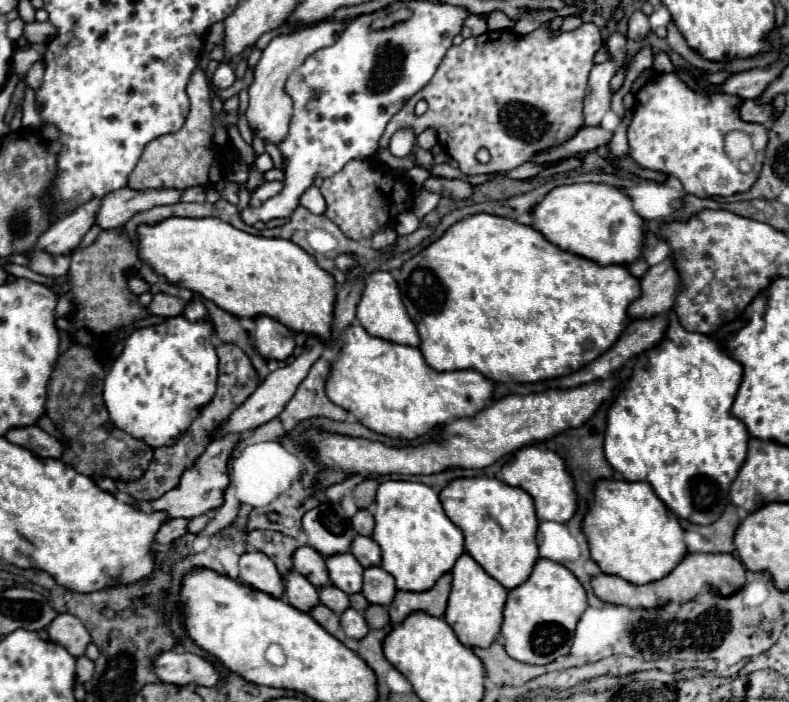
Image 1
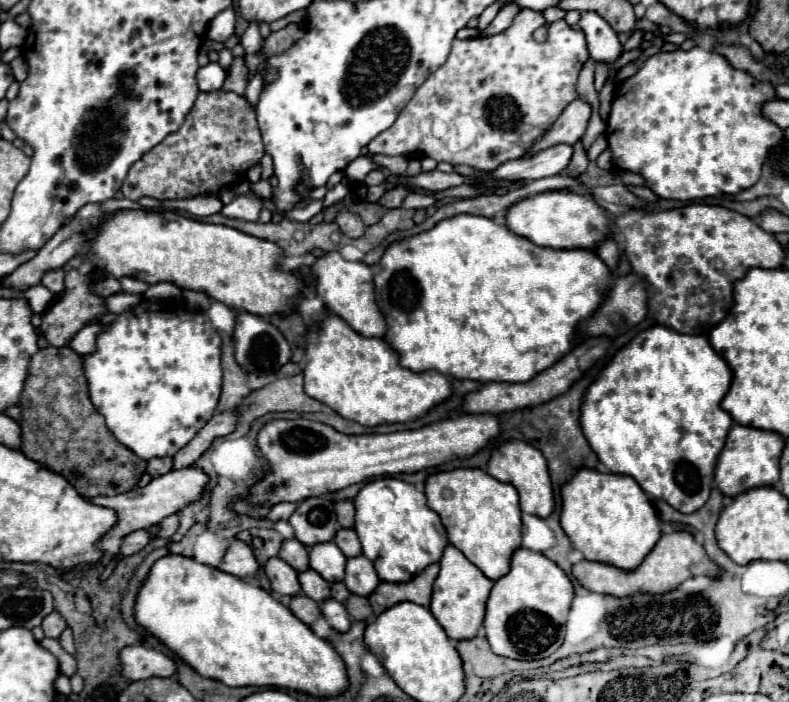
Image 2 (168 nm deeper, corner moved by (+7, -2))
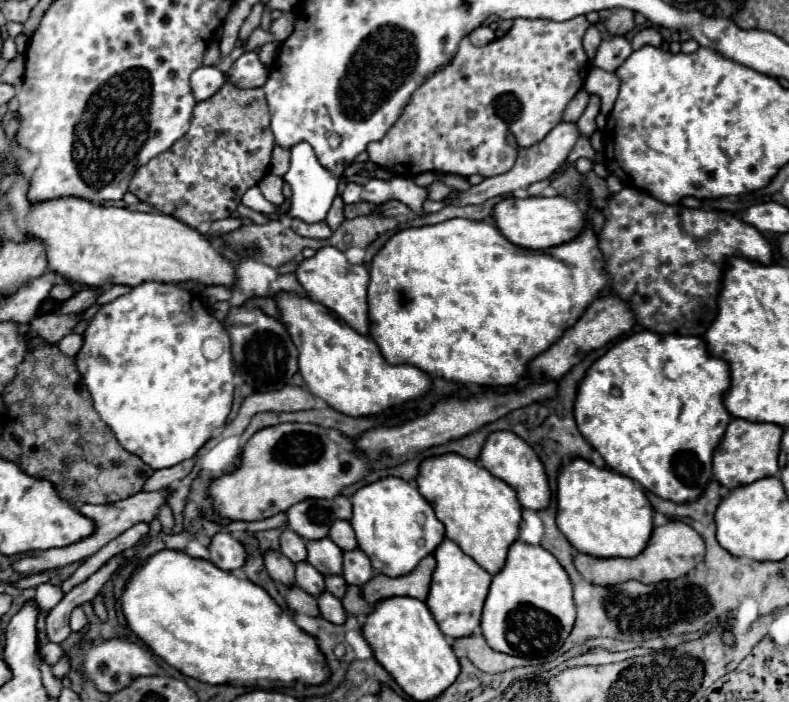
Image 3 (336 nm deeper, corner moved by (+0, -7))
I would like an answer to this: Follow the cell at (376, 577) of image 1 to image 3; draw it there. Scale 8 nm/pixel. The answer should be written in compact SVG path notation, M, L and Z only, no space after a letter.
M361 549L343 553L343 579L349 585L361 587L365 585L365 581L369 581L369 577L373 577L373 573L375 571L371 567L371 561Z

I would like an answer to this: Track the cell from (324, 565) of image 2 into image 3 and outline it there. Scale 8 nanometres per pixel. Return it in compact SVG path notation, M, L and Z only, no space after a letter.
M331 539L307 541L307 561L321 573L321 575L341 575L341 557L343 551L333 545Z

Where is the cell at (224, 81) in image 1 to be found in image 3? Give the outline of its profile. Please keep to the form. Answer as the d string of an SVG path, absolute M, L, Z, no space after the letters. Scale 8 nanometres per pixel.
M199 67L199 69L191 75L193 97L195 97L197 101L205 101L205 99L209 99L213 93L217 93L217 89L221 89L223 83L225 83L225 75L223 75L217 67Z

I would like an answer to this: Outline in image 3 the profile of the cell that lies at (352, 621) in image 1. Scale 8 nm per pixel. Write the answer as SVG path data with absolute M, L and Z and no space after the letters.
M325 591L319 597L319 611L321 611L321 617L325 617L327 621L333 621L335 625L343 625L347 621L347 613L345 613L341 601L337 597L333 597L329 591Z

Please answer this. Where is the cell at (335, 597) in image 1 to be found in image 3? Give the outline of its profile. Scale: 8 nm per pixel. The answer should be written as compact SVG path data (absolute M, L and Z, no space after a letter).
M307 561L295 565L295 583L313 597L319 597L325 591L325 577Z

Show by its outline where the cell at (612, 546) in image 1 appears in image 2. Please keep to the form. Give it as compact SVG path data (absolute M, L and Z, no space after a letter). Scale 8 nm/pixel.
M580 468L562 484L560 496L562 530L586 560L610 560L610 564L618 564L618 568L636 568L642 556L654 548L654 540L662 536L656 508L632 476Z

